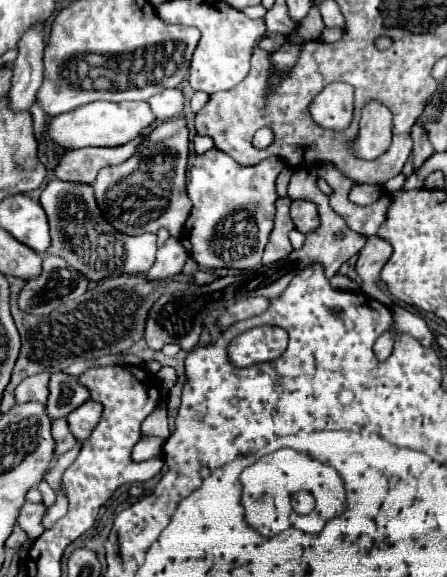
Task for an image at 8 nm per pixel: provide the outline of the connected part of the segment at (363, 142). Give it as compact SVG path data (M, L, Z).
M371 102L363 108L361 130L355 142L357 154L365 160L381 156L393 140L393 114L379 102Z

